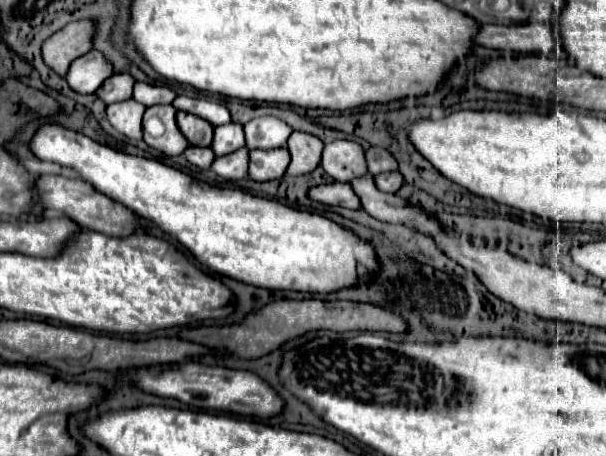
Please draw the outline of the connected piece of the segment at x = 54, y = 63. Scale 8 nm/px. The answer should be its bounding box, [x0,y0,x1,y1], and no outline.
[43,20,93,76]

